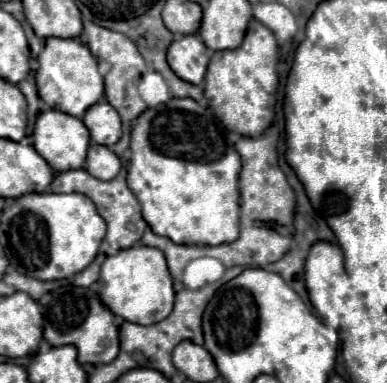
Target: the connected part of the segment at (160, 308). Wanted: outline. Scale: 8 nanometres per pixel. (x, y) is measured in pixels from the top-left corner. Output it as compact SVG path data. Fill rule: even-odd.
M132 246L108 256L102 264L98 280L100 300L120 318L136 324L156 324L164 320L174 306L172 276L168 272L164 254L150 246Z

